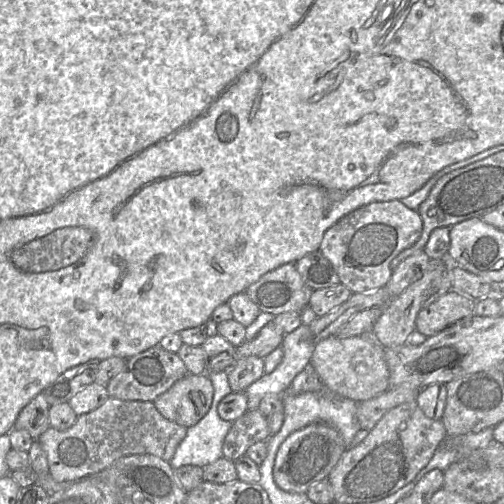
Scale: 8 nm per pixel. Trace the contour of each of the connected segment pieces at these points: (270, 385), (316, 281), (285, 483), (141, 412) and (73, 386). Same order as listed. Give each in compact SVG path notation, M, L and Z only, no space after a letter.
M302 323L291 333L285 334L280 347L283 349L280 364L244 391L248 399L248 410L258 409L260 401L266 395L282 395L293 379L311 363L315 343L312 340L310 326Z
M319 250L308 253L294 263L305 284L313 290L341 284L332 264Z
M324 423L307 425L292 432L280 445L273 465L273 479L286 492L305 494L312 485L328 478L346 450L341 434L334 427Z
M109 397L97 409L79 415L75 424L69 429L57 430L49 427L36 440L46 453L50 475L57 482L75 482L99 473L122 457L135 454L151 454L169 462L185 438L187 429L166 419L155 407L154 401L120 400Z
M89 360L59 375L55 381L43 390L48 404L53 406L68 403L75 394L93 383L101 361Z

